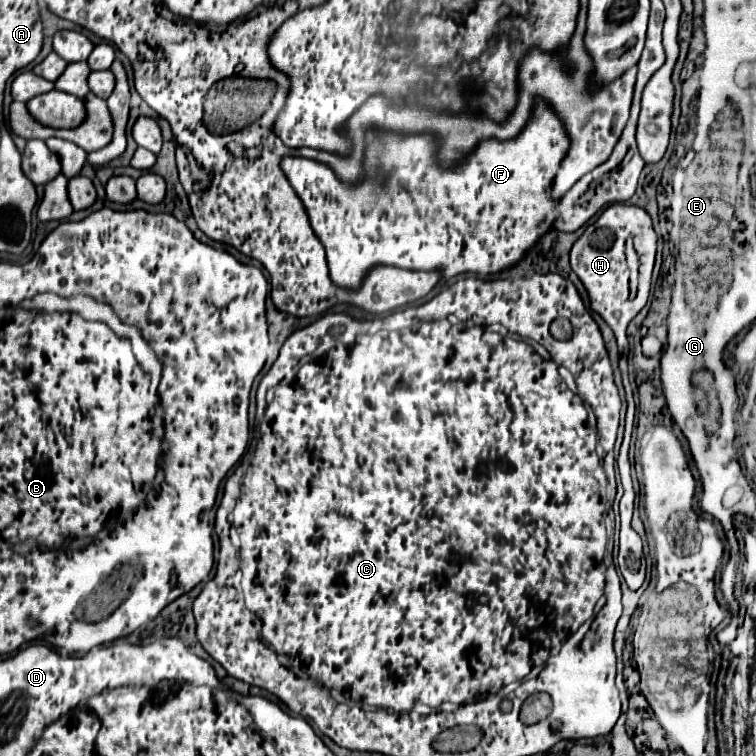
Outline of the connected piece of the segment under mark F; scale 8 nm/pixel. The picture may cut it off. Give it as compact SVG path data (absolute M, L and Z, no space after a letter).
M538 99L534 117L516 139L484 141L466 163L454 171L442 171L438 167L438 141L432 135L408 135L390 149L390 177L386 181L388 187L382 185L382 189L378 183L374 187L374 181L370 185L348 187L336 179L328 165L302 157L284 157L282 169L302 199L314 233L326 247L332 281L340 287L356 289L374 265L396 265L420 271L440 269L442 281L466 271L490 275L516 265L524 251L548 233L558 215L558 201L550 199L546 191L556 177L568 145L570 141L562 121Z

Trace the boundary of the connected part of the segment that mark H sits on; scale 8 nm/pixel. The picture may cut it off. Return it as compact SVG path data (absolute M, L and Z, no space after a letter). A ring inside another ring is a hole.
M614 203L592 225L586 227L584 235L574 243L570 251L572 269L580 277L580 281L584 283L590 295L590 309L596 311L612 327L618 339L620 371L624 377L624 385L630 385L628 383L630 345L626 339L626 325L642 311L642 307L648 301L652 269L654 269L654 259L656 259L656 243L658 243L658 237L652 229L652 219L644 209L636 205ZM628 239L632 239L634 249L638 253L638 261L640 261L640 285L638 285L638 295L634 299L630 299L630 291L628 291L628 267L626 267L626 255L624 255L624 245Z

